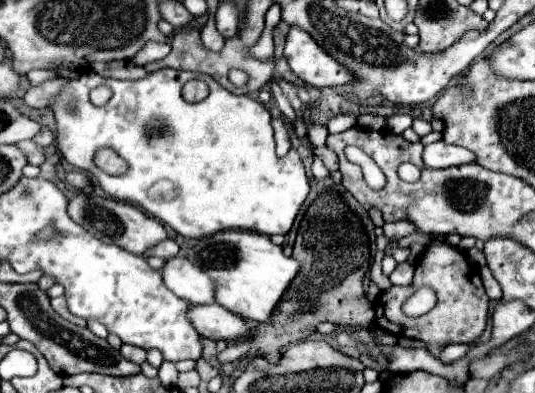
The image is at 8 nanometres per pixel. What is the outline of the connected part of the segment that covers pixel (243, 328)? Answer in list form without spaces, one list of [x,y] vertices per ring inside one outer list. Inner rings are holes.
[[[219,304],[209,306],[191,306],[189,320],[197,328],[203,338],[211,340],[243,340],[251,336],[251,324],[241,316],[227,312],[227,308]]]

